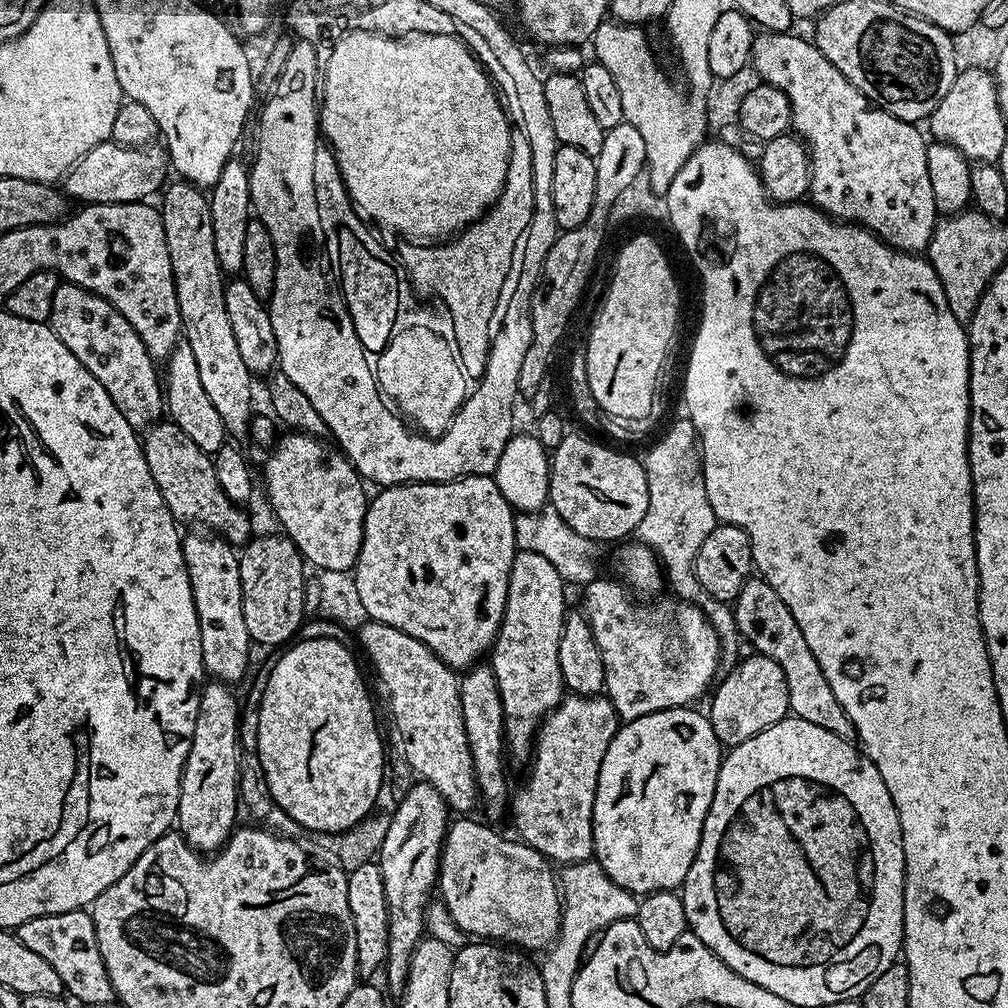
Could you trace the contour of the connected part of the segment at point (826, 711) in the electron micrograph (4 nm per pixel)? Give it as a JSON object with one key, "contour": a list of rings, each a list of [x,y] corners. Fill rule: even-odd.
{"contour":[[[749,578],[735,598],[734,611],[741,637],[747,643],[749,640],[759,655],[774,658],[774,662],[782,666],[782,674],[786,674],[786,690],[790,694],[789,713],[802,722],[811,722],[813,726],[822,726],[822,730],[830,730],[830,734],[838,734],[838,738],[855,741],[856,727],[850,722],[846,710],[842,710],[842,702],[834,698],[834,690],[830,690],[830,682],[826,682],[818,658],[814,658],[802,630],[798,630],[794,614],[786,610],[786,602],[774,594],[774,586],[759,578]]]}

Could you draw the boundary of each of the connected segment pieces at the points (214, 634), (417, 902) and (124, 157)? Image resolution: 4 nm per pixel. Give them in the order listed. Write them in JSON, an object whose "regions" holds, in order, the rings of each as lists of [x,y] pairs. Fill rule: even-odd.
{"regions":[[[[192,530],[183,537],[184,565],[190,578],[190,590],[194,594],[194,610],[198,614],[198,630],[202,638],[202,662],[209,677],[220,682],[233,682],[244,676],[248,668],[248,647],[253,643],[246,630],[246,614],[242,614],[242,578],[237,549],[223,536],[208,530]]],[[[416,782],[404,797],[399,797],[390,830],[386,830],[386,838],[378,853],[378,863],[386,886],[390,922],[386,973],[388,972],[388,984],[396,994],[403,993],[404,986],[408,983],[412,952],[425,935],[424,911],[428,908],[428,895],[431,892],[433,895],[438,884],[440,854],[449,823],[450,809],[438,790],[434,790],[429,784]]],[[[160,142],[143,144],[141,148],[127,148],[121,144],[99,144],[94,150],[86,153],[63,177],[62,191],[65,197],[81,200],[81,205],[90,204],[139,204],[151,201],[152,195],[159,193],[165,187],[170,176],[170,161],[168,153]]]]}

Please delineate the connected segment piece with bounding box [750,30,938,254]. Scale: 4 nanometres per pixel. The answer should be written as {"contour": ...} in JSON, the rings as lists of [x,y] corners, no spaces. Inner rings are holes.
{"contour":[[[757,31],[752,38],[752,59],[750,61],[751,71],[756,71],[763,83],[774,86],[778,90],[782,90],[786,94],[786,98],[790,102],[790,110],[792,111],[791,131],[799,136],[804,142],[805,148],[808,149],[808,161],[812,164],[812,173],[808,182],[808,196],[811,203],[819,208],[821,212],[825,212],[827,216],[833,220],[847,222],[850,224],[858,224],[861,228],[867,228],[868,231],[875,234],[879,240],[889,244],[892,248],[897,248],[900,252],[911,252],[920,254],[927,249],[928,243],[932,240],[932,231],[936,229],[938,223],[938,213],[934,206],[934,190],[930,186],[930,173],[926,171],[926,150],[929,141],[924,140],[925,133],[919,132],[916,124],[906,122],[902,118],[894,118],[894,114],[890,114],[886,110],[876,107],[871,100],[865,98],[863,94],[856,89],[852,83],[842,74],[842,70],[838,70],[838,66],[834,66],[825,58],[815,46],[811,39],[803,40],[800,36],[792,36],[791,31],[786,32],[766,32]]]}

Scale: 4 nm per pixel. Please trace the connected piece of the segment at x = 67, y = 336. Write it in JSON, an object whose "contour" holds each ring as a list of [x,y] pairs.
{"contour":[[[61,282],[58,290],[54,290],[54,306],[50,306],[47,323],[54,334],[62,338],[66,350],[102,382],[106,394],[110,394],[114,406],[122,410],[122,418],[126,418],[132,428],[144,430],[161,419],[166,396],[162,391],[161,373],[160,376],[156,373],[157,361],[146,350],[142,338],[138,338],[134,326],[130,326],[108,300],[76,284]]]}

